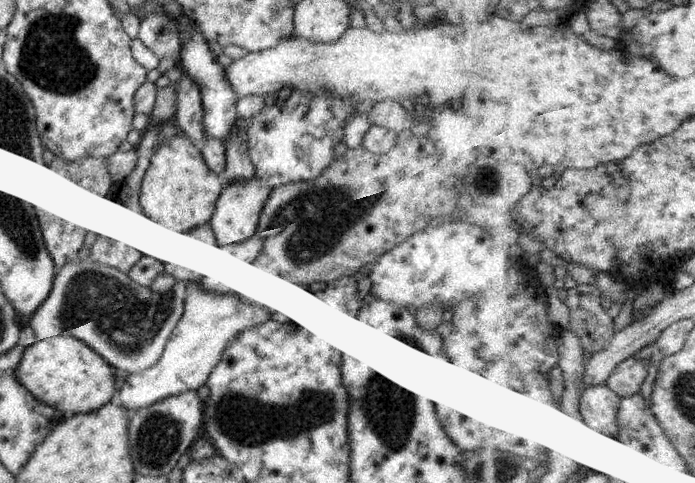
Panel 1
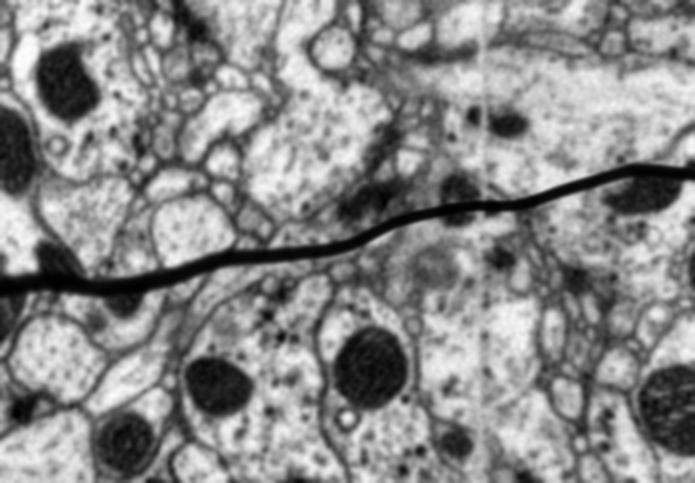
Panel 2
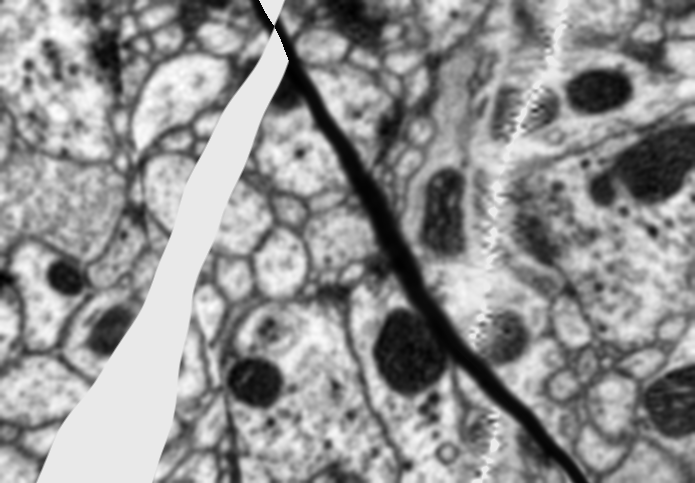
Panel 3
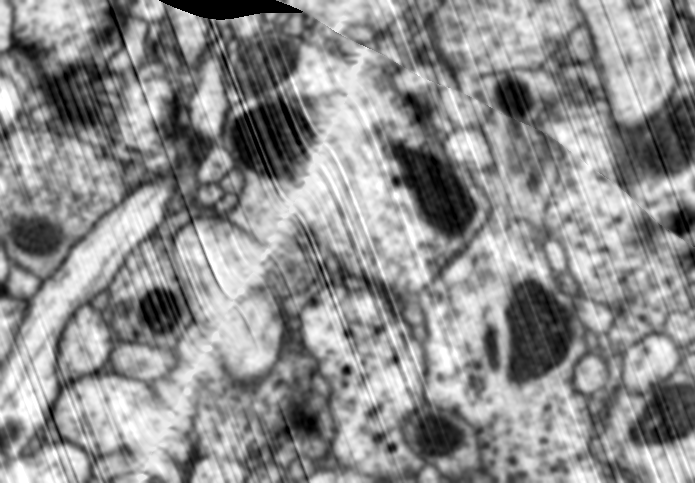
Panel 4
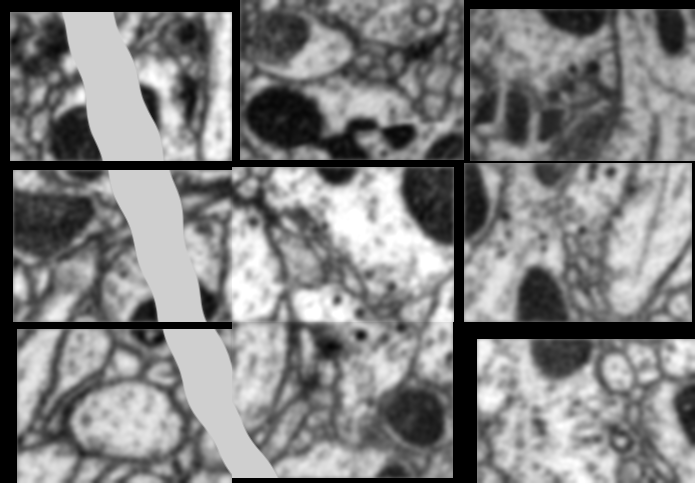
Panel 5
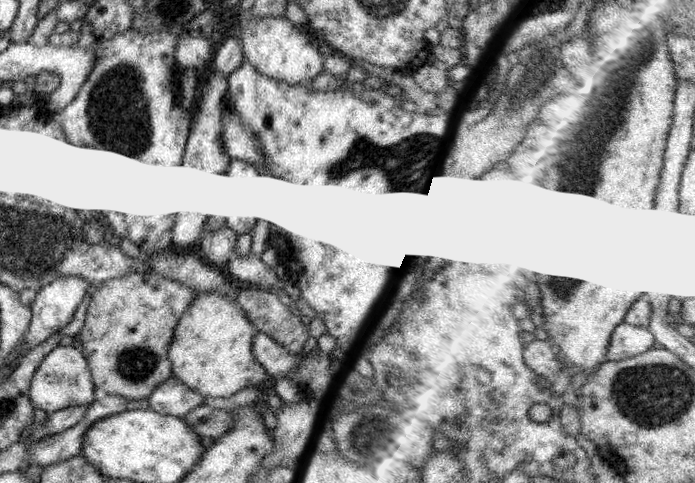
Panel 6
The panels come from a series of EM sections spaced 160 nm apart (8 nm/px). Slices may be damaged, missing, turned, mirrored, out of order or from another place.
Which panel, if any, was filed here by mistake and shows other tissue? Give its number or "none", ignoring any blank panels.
none

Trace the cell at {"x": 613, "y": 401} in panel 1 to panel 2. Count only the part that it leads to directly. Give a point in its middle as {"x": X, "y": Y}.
{"x": 571, "y": 397}

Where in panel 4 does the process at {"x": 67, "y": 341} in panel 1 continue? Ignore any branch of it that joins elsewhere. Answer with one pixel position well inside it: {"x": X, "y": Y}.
{"x": 104, "y": 413}

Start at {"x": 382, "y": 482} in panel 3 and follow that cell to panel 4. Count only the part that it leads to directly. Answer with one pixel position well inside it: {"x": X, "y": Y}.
{"x": 235, "y": 422}

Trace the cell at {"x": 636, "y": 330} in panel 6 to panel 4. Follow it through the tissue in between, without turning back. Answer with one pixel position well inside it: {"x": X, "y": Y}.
{"x": 653, "y": 360}

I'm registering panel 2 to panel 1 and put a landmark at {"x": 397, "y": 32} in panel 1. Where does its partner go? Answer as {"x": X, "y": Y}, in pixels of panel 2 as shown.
{"x": 407, "y": 55}

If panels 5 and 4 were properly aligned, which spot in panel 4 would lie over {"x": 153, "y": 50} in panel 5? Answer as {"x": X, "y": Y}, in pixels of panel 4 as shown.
{"x": 146, "y": 67}

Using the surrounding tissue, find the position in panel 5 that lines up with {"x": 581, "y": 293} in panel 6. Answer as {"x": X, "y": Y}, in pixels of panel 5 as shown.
{"x": 624, "y": 266}

